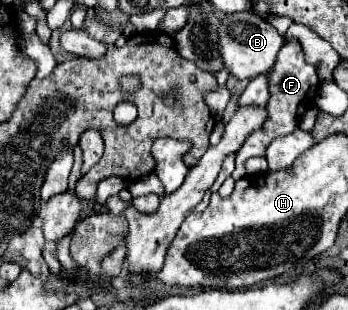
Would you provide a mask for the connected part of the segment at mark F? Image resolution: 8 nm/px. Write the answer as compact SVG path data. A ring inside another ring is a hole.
M289 40L281 52L277 54L277 60L275 60L275 66L271 68L271 72L267 74L269 78L269 102L267 102L267 120L263 122L261 128L257 128L247 140L245 144L241 146L239 152L237 152L235 170L232 177L235 181L240 180L246 176L245 161L250 157L264 157L267 146L275 140L275 138L281 138L281 136L287 136L291 132L295 132L299 128L299 122L301 122L301 116L305 114L305 110L313 104L315 96L317 96L317 90L321 86L321 80L319 80L319 74L317 74L317 66L309 66L305 60L303 60L303 52L301 52L301 44L299 40Z

